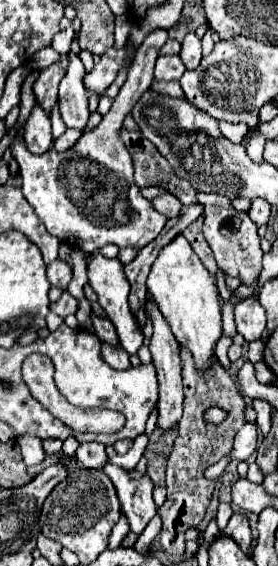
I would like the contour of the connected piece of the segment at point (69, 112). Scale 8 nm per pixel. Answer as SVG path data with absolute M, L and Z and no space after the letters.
M69 52L69 56L71 56L71 64L59 86L61 116L67 124L67 128L77 128L83 132L89 122L87 96L85 96L85 86L83 86L85 66L77 54Z

